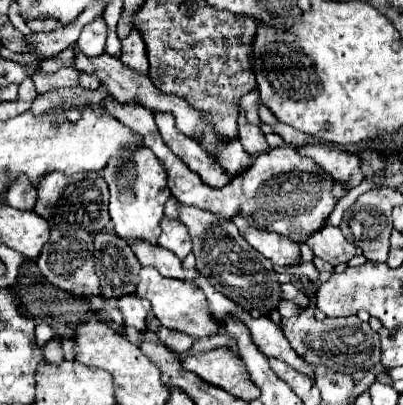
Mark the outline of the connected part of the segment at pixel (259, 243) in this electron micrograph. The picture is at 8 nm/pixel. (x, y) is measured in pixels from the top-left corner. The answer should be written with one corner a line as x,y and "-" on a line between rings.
236,215
232,221
240,229
242,237
258,253
262,253
266,259
270,259
274,265
294,265
294,263
298,263
298,257
300,257
298,243
294,243
288,237
282,237
278,233
254,229
252,225
248,225
248,221
242,215

